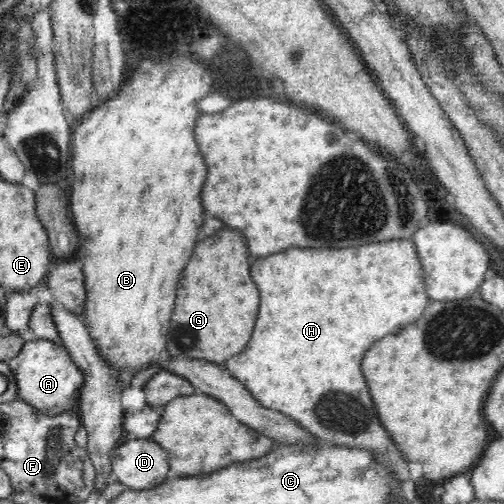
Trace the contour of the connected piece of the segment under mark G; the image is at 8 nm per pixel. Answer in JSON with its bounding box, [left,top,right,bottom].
[161,228,260,365]

